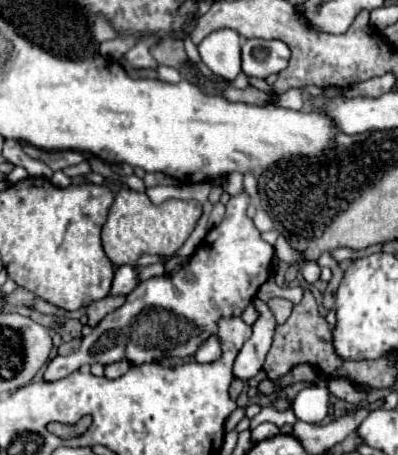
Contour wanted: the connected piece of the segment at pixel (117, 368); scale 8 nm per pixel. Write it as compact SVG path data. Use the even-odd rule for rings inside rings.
M126 361L106 365L106 369L104 369L104 377L106 377L106 379L118 379L118 377L122 377L122 375L130 369L128 365L130 365L130 363L126 363Z

